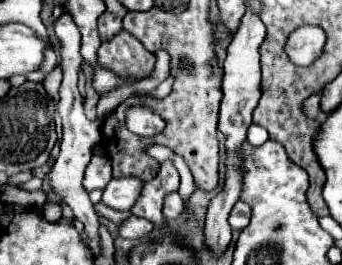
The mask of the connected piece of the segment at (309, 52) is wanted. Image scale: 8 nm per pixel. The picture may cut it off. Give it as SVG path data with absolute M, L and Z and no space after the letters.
M302 25L288 35L286 55L298 66L311 65L323 52L326 33L318 25Z

